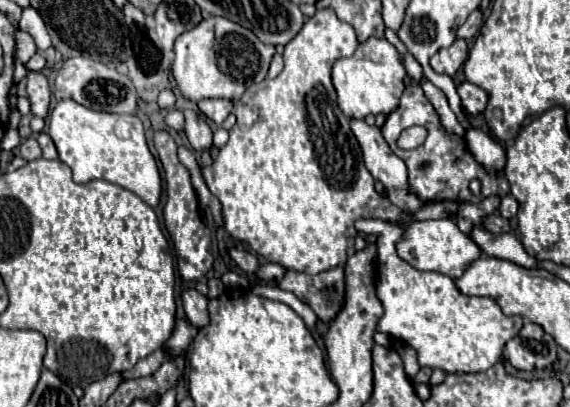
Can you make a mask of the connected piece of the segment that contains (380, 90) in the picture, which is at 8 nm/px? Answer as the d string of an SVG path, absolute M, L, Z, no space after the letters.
M370 37L360 43L356 53L348 59L338 59L332 67L332 83L338 93L338 107L350 119L364 119L366 115L392 113L398 107L398 101L404 91L406 69L400 63L398 51L386 39Z

